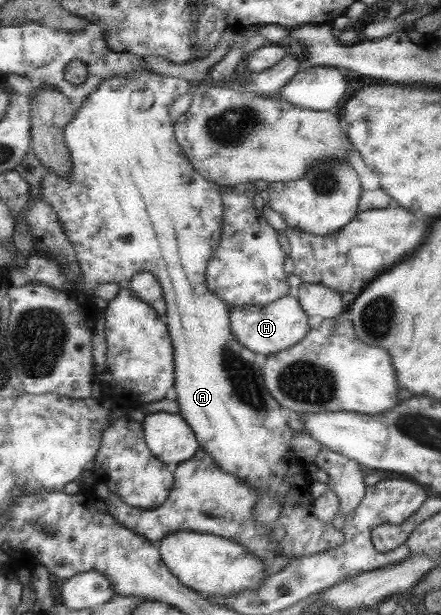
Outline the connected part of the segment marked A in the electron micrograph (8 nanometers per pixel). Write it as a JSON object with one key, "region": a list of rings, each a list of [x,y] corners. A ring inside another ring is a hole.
{"region":[[[152,71],[146,72],[132,72],[128,76],[118,77],[114,76],[112,78],[106,78],[106,81],[99,83],[98,88],[94,92],[90,93],[82,106],[75,110],[74,118],[66,124],[64,128],[64,141],[68,152],[70,153],[70,159],[72,159],[72,170],[70,170],[70,176],[68,178],[62,178],[58,174],[48,170],[46,175],[42,177],[41,187],[44,195],[44,201],[56,211],[56,215],[60,217],[60,223],[62,223],[62,229],[68,241],[72,243],[74,251],[76,251],[76,259],[78,259],[78,264],[80,265],[80,270],[82,271],[82,276],[84,276],[84,284],[82,288],[84,291],[92,294],[94,293],[94,286],[96,284],[118,284],[119,286],[126,286],[130,278],[140,272],[150,272],[158,278],[160,281],[160,286],[162,286],[162,291],[164,292],[164,300],[166,300],[166,322],[167,330],[172,342],[173,348],[173,363],[174,363],[174,389],[176,390],[177,398],[176,400],[180,404],[180,416],[183,418],[196,436],[197,442],[200,448],[206,450],[210,457],[218,468],[226,470],[230,474],[234,474],[237,479],[241,479],[243,483],[247,483],[255,491],[257,491],[258,497],[262,496],[276,496],[278,500],[282,500],[282,509],[280,509],[280,515],[274,524],[271,525],[272,533],[270,533],[270,538],[274,538],[276,542],[276,552],[280,555],[288,555],[290,559],[309,556],[310,554],[323,552],[328,549],[334,549],[334,547],[340,547],[344,545],[344,532],[340,529],[336,529],[331,523],[322,523],[314,517],[314,501],[315,499],[310,495],[309,490],[311,484],[313,483],[312,477],[307,473],[306,463],[298,459],[296,453],[292,453],[289,445],[292,442],[292,436],[294,436],[294,431],[292,427],[288,426],[288,421],[290,420],[290,415],[292,411],[288,410],[286,407],[279,405],[279,403],[268,393],[263,385],[263,376],[261,370],[264,365],[264,358],[258,357],[256,353],[251,353],[241,344],[238,344],[236,337],[232,335],[232,327],[230,327],[230,305],[224,303],[220,297],[216,297],[215,293],[212,293],[208,287],[206,287],[206,266],[210,263],[210,258],[214,256],[214,250],[218,248],[220,243],[220,234],[222,234],[222,216],[224,213],[224,207],[222,207],[222,195],[221,187],[208,181],[205,177],[202,177],[194,166],[190,163],[190,160],[186,157],[186,154],[181,151],[178,146],[174,135],[173,121],[170,119],[170,107],[184,93],[188,93],[190,89],[190,81],[178,78],[178,77],[163,77],[161,74],[155,74]],[[132,95],[146,95],[148,99],[152,99],[152,105],[148,109],[140,109],[140,107],[134,107],[132,105]]]}

